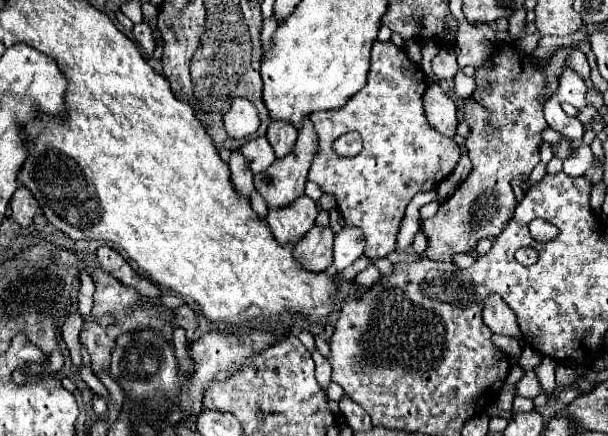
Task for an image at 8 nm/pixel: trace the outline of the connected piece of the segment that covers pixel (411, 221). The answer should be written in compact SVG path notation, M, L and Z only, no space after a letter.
M427 191L427 193L415 195L415 199L409 203L407 215L405 215L403 223L401 223L399 237L397 237L397 249L399 251L405 251L413 243L413 237L419 231L419 209L425 203L429 203L429 201L435 201L435 191Z

